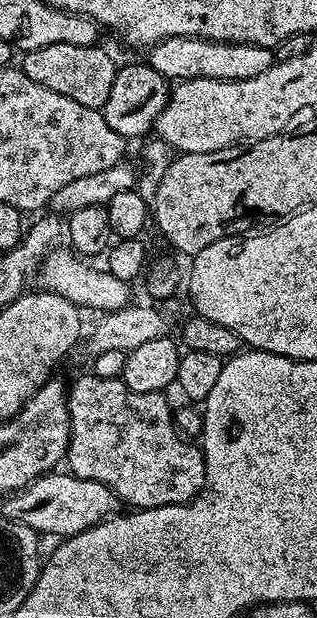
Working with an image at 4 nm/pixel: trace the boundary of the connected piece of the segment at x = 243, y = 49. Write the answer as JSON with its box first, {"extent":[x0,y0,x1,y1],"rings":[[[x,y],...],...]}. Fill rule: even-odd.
{"extent":[148,37,276,83],"rings":[[[169,37],[149,46],[148,53],[150,53],[148,64],[170,83],[187,81],[188,79],[216,79],[217,81],[256,79],[256,75],[268,71],[268,67],[272,67],[276,63],[273,49],[265,49],[259,45],[249,45],[248,43],[233,45],[230,41],[209,41],[199,37]]]}

